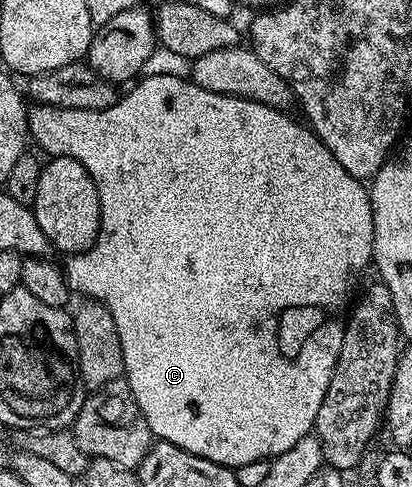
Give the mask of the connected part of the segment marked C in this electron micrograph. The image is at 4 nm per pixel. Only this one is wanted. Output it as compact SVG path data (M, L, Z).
M146 75L140 81L134 82L129 89L130 91L126 95L124 92L117 102L112 103L110 107L104 107L98 111L67 109L66 107L42 107L40 105L30 106L27 111L29 134L32 142L34 144L37 142L46 151L46 156L66 155L75 161L79 161L79 165L83 165L83 169L87 169L91 181L95 181L95 189L99 193L101 228L90 251L85 251L81 255L74 255L68 260L69 290L76 294L78 291L79 294L85 295L81 297L88 297L90 300L101 303L111 313L111 317L115 317L115 329L119 329L119 345L123 345L123 361L125 362L123 378L128 381L131 393L135 397L135 401L139 405L139 409L154 437L160 442L170 443L187 453L195 453L207 461L218 463L230 469L236 469L239 465L247 465L247 461L259 461L260 459L272 461L278 455L287 453L287 449L291 449L295 445L295 441L299 441L304 435L310 434L316 428L319 405L323 405L323 396L327 394L327 385L331 385L331 377L335 373L335 361L339 361L339 349L343 345L345 320L351 307L351 296L354 294L353 286L356 285L357 278L368 267L370 270L373 258L373 206L369 200L366 184L362 180L351 177L351 173L347 173L347 169L343 169L343 165L339 165L339 161L335 161L335 157L329 152L327 145L323 145L321 138L304 122L298 121L296 123L291 117L292 114L257 103L253 99L240 99L234 95L211 93L207 89L195 85L189 79L180 79L179 77Z

